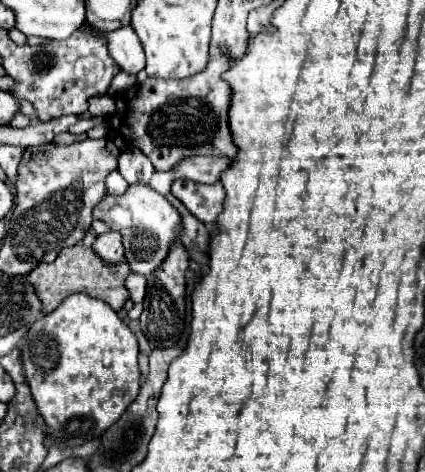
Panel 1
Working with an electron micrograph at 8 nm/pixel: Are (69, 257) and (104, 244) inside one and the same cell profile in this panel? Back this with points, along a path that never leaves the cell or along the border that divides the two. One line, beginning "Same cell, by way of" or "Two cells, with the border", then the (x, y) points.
Two cells, with the border (92, 247), (92, 250), (108, 266), (125, 261)

